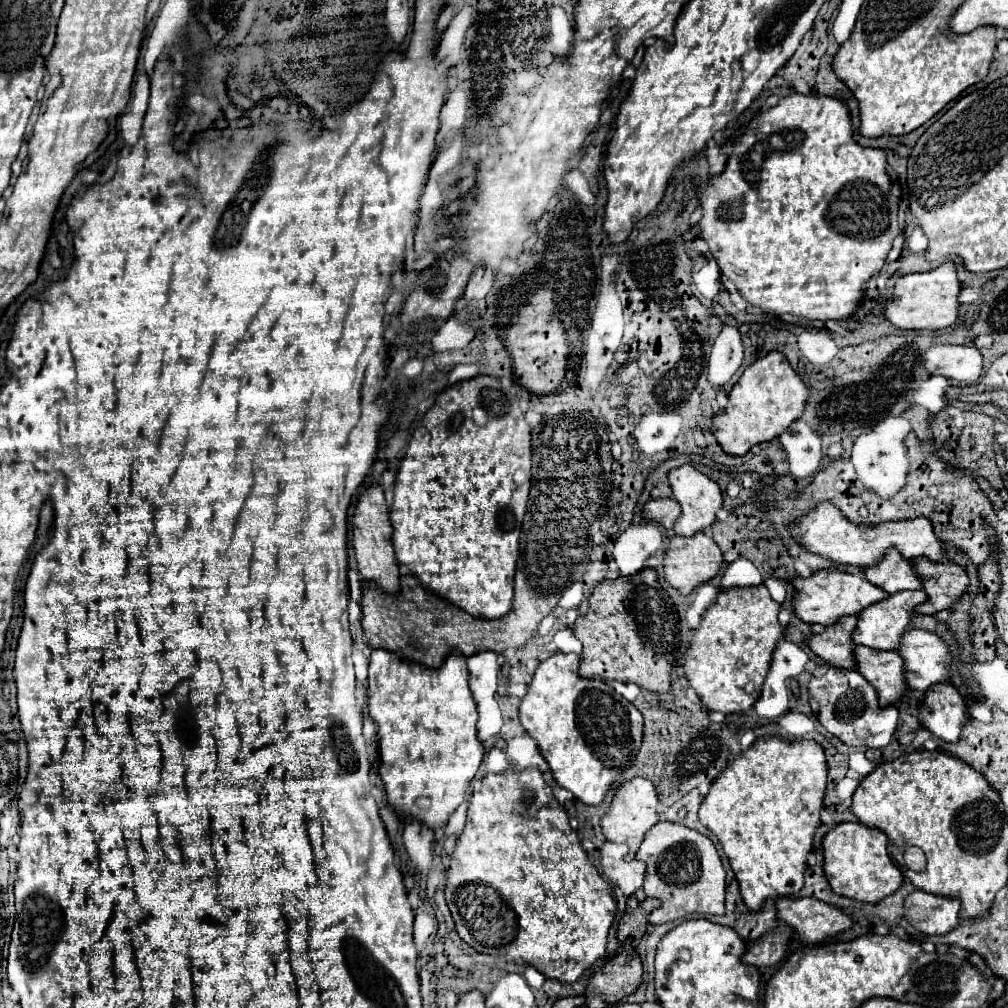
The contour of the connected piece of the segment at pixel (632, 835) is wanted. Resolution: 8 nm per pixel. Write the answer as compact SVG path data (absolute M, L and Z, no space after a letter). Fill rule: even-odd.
M631 778L615 788L609 812L601 818L601 828L603 828L603 836L607 842L623 842L629 846L629 852L625 856L627 860L635 858L635 852L639 850L645 832L655 824L655 820L659 820L657 802L659 802L657 792L655 792L653 784L645 778Z

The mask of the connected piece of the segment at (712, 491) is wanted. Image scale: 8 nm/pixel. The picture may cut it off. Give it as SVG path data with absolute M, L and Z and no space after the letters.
M689 464L673 468L667 478L669 478L669 484L671 484L673 498L681 504L681 516L675 522L675 528L673 528L675 534L679 534L679 536L691 536L691 534L695 534L699 530L711 528L713 522L717 520L715 512L723 506L723 496L721 496L719 486L711 478L707 478L705 474L701 474L699 470L695 470Z

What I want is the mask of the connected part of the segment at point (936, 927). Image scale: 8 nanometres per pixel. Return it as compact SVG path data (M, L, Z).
M923 890L911 892L903 900L907 922L923 934L947 934L959 924L959 900L949 900Z

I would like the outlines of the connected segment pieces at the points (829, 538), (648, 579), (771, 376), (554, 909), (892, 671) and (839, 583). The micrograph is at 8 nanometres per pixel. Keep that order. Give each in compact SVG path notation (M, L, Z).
M821 502L811 512L807 512L799 522L789 526L789 534L795 542L799 542L807 552L819 554L835 564L853 564L853 566L871 566L873 562L879 562L883 552L887 548L899 550L899 554L907 560L925 556L929 560L941 560L947 562L947 556L943 552L943 544L939 538L935 538L933 526L927 518L915 518L915 520L901 520L901 522L883 522L875 526L859 526L853 524L843 516L843 512L833 502Z
M645 568L633 576L619 576L615 580L599 582L589 600L587 614L579 614L573 622L571 630L575 638L583 644L579 676L583 678L603 678L603 680L619 680L619 682L633 682L651 692L667 692L671 686L671 666L673 656L679 648L679 616L673 608L671 598L659 586L657 572L653 568Z
M773 350L743 370L743 376L727 396L727 406L717 416L713 416L711 432L725 454L745 456L751 446L777 440L777 436L803 414L807 396L807 386L789 366L787 358Z
M529 766L523 770L503 770L499 774L485 774L483 784L479 792L473 792L469 800L469 810L467 810L467 822L457 838L455 850L449 854L449 866L447 866L447 880L445 880L445 900L451 910L451 916L455 920L457 934L463 942L467 942L471 948L475 948L481 954L501 954L501 956L511 956L513 960L521 960L523 964L535 966L543 976L555 978L559 982L575 982L581 972L591 968L599 958L605 956L605 946L607 946L607 932L615 920L615 894L613 888L601 878L597 868L589 862L587 852L583 850L577 832L569 826L569 816L563 810L563 806L553 798L551 788L545 784L543 774Z
M855 646L855 668L857 672L875 688L879 706L893 704L903 696L905 682L903 682L903 660L897 652L881 652L871 650L867 646Z
M839 568L817 570L807 578L797 576L793 580L793 586L795 586L795 600L793 600L795 616L807 624L823 624L823 626L837 622L841 616L859 614L859 610L867 608L871 602L879 602L887 596L885 590L879 590L865 578L847 574L845 570Z

